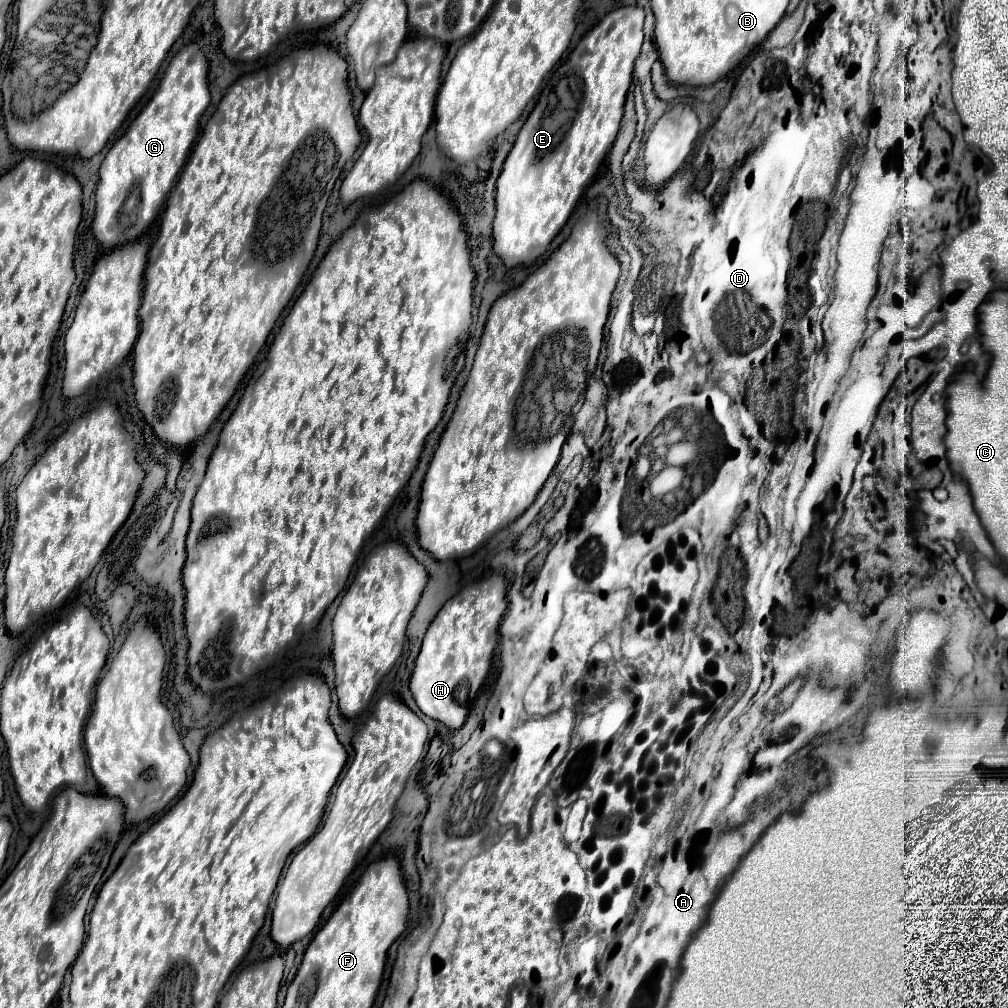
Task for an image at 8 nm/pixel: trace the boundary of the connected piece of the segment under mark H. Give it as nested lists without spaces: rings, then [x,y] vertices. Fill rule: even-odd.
[[[491,574],[457,592],[431,622],[409,684],[413,698],[425,716],[439,720],[453,730],[463,726],[469,706],[473,706],[491,666],[491,656],[499,638],[499,624],[507,610],[505,594],[505,578],[501,574]]]

